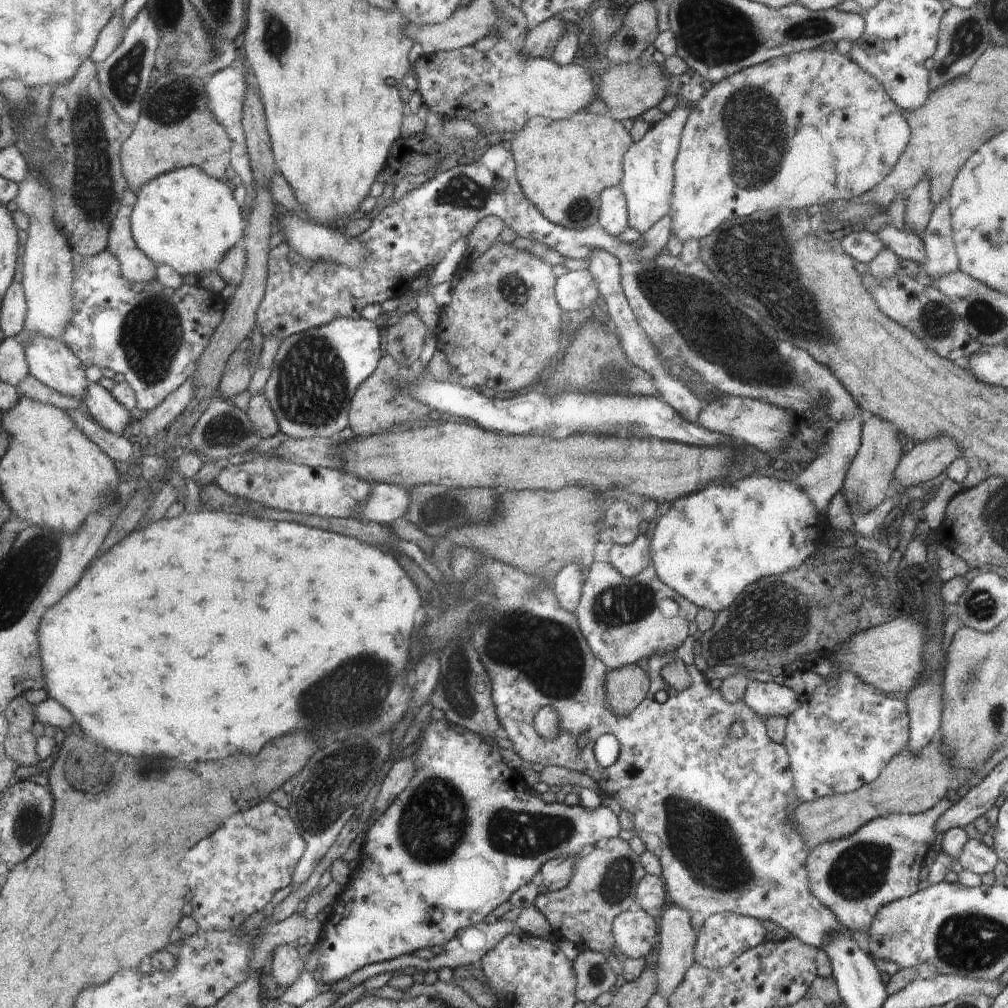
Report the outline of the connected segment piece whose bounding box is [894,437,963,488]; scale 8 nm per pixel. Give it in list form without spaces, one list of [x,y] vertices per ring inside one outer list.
[[[952,437],[920,441],[906,455],[901,456],[894,480],[900,481],[905,488],[932,480],[962,454],[961,446]]]

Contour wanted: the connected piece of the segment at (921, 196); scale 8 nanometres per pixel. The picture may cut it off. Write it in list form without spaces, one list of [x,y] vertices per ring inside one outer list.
[[[924,177],[918,185],[912,189],[906,198],[905,218],[907,230],[912,230],[920,238],[926,232],[932,216],[932,202],[930,202],[930,178]]]

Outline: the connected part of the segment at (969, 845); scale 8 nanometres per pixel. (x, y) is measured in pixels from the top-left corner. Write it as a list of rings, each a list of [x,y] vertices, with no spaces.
[[[967,839],[957,856],[963,870],[977,874],[979,877],[994,870],[994,866],[998,864],[998,857],[995,850],[976,839]]]

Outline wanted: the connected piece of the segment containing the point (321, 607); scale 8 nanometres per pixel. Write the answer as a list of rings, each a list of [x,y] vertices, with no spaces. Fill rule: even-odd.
[[[202,508],[198,512],[185,511],[183,515],[163,518],[159,521],[150,523],[147,527],[141,530],[134,531],[129,537],[126,537],[120,544],[117,544],[110,552],[100,556],[100,560],[96,559],[96,566],[88,569],[88,574],[84,576],[84,580],[80,581],[80,586],[76,586],[76,590],[72,590],[72,594],[68,594],[68,598],[63,598],[60,604],[53,606],[43,618],[43,624],[40,630],[41,649],[43,654],[43,663],[47,672],[47,688],[51,692],[54,699],[58,699],[64,706],[74,713],[77,722],[82,726],[84,732],[88,736],[99,742],[101,745],[108,746],[110,750],[116,750],[117,753],[134,754],[134,756],[170,756],[170,758],[180,758],[182,762],[198,762],[201,764],[204,761],[207,765],[208,760],[221,761],[234,757],[236,753],[247,755],[257,755],[263,746],[270,741],[282,737],[283,734],[294,733],[296,730],[310,730],[310,734],[322,740],[317,740],[318,744],[328,746],[330,742],[336,740],[346,740],[352,736],[372,736],[372,734],[380,734],[383,732],[392,732],[396,730],[396,726],[400,726],[400,722],[404,722],[404,715],[408,714],[408,701],[410,700],[410,688],[414,684],[414,674],[408,672],[408,668],[404,668],[408,664],[408,650],[410,650],[410,642],[412,642],[412,626],[414,626],[414,614],[420,608],[420,594],[414,586],[414,582],[406,576],[406,572],[398,566],[398,562],[394,560],[390,553],[384,552],[374,544],[366,544],[358,541],[355,537],[344,536],[332,531],[309,527],[295,522],[287,521],[271,521],[252,518],[255,515],[240,515],[238,513],[229,513],[219,511],[218,509]]]

